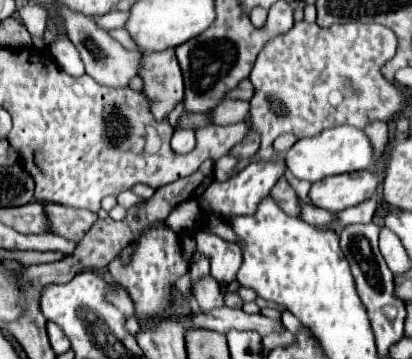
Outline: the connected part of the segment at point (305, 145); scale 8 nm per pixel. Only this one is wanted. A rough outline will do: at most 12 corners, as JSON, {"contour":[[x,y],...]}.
{"contour":[[355,126],[297,140],[287,168],[299,180],[367,170],[373,144]]}

